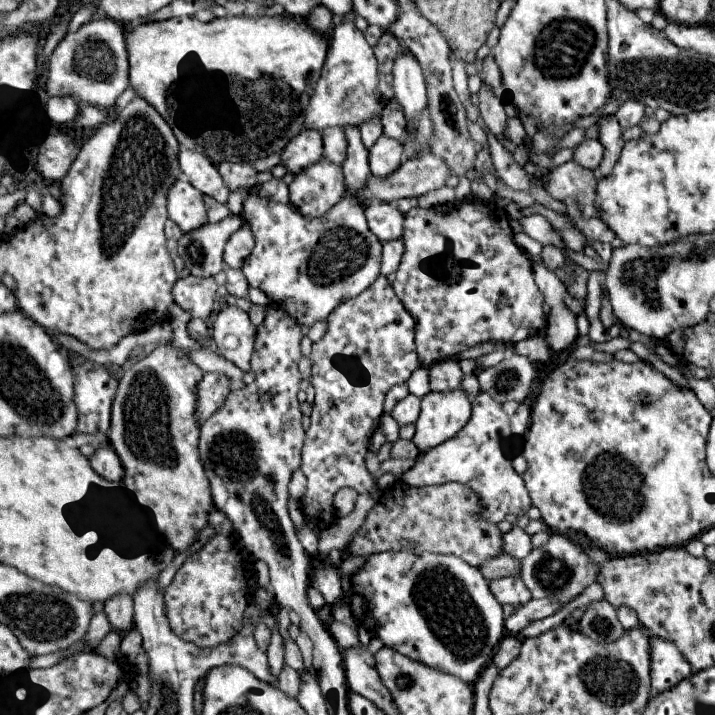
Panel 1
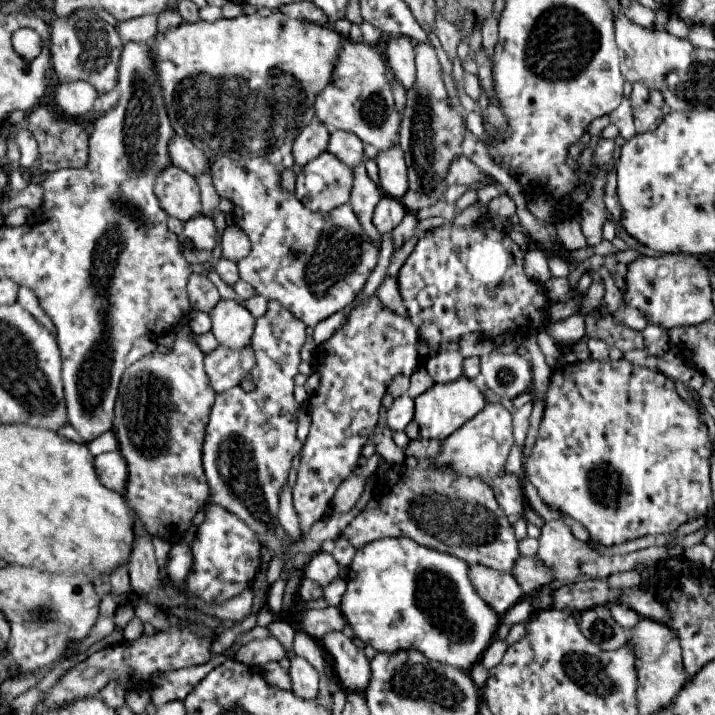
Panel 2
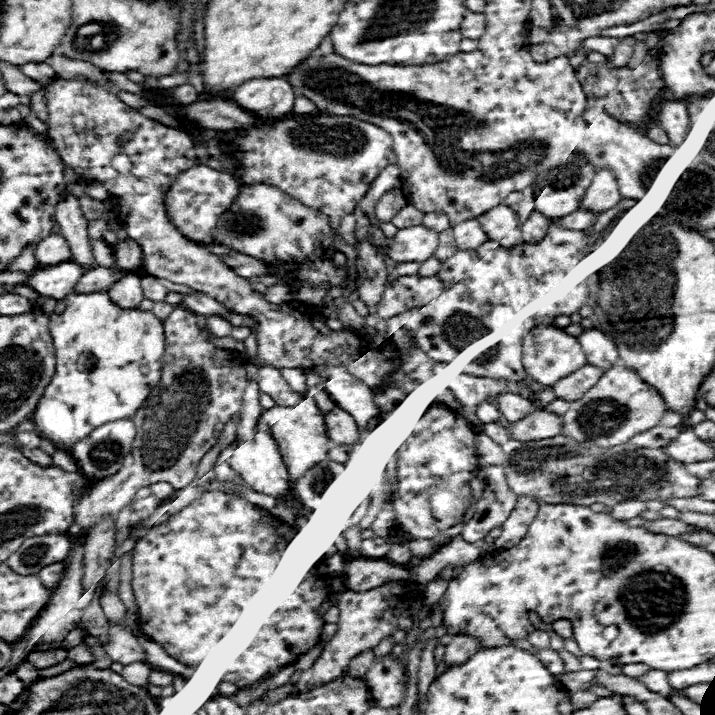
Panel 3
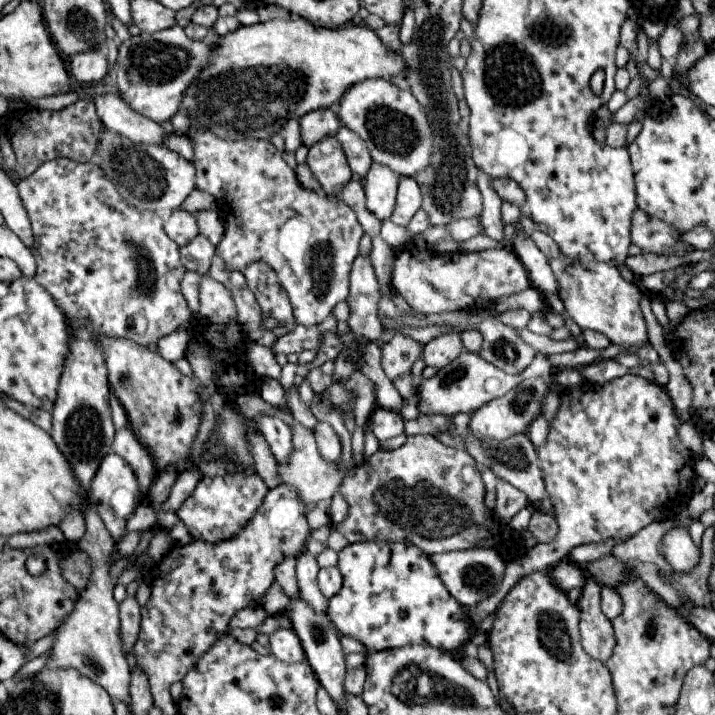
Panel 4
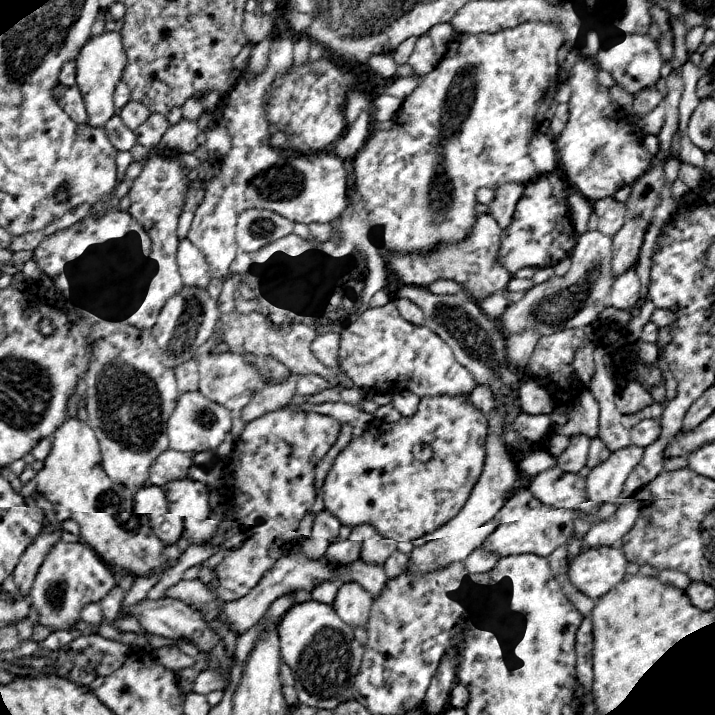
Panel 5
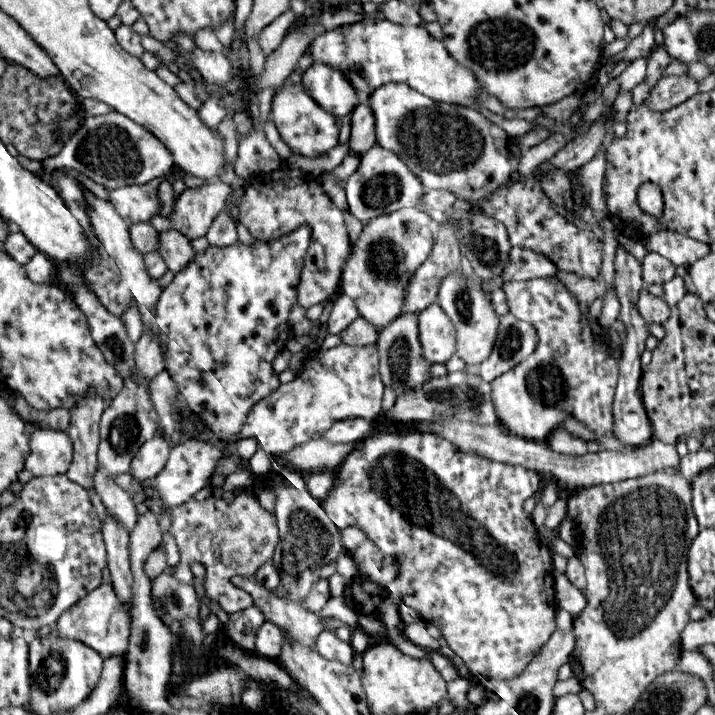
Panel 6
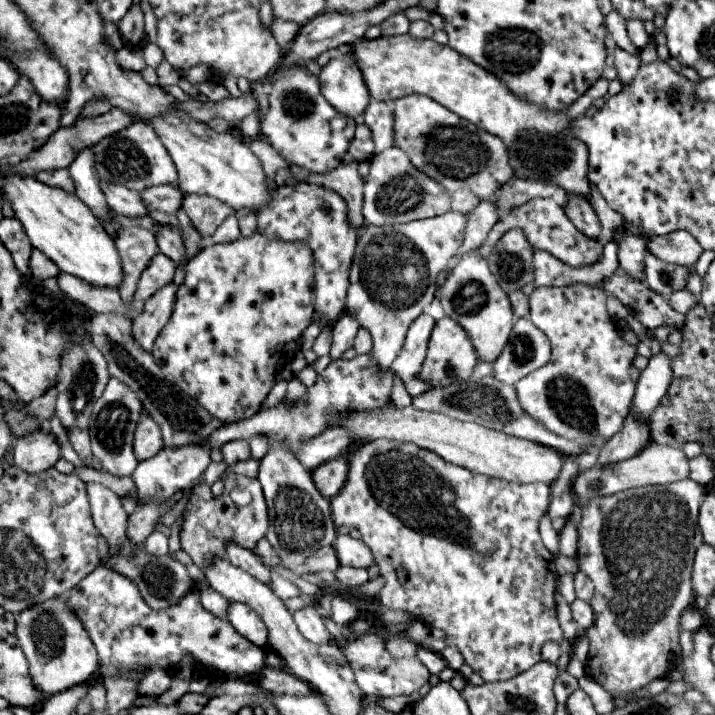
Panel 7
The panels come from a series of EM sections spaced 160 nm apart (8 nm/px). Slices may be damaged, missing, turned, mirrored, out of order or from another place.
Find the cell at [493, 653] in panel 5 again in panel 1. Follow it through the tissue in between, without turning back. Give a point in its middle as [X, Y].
[8, 378]

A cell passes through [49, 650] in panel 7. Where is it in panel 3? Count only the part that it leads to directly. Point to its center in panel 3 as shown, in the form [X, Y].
[16, 11]

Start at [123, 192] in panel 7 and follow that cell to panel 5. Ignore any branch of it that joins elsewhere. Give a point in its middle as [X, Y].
[353, 605]

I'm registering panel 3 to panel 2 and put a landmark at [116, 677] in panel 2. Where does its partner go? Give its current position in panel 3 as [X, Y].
[65, 67]

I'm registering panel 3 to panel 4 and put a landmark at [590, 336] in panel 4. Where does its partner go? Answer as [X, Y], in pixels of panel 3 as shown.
[358, 591]

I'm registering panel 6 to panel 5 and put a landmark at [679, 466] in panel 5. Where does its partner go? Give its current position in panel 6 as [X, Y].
[100, 590]

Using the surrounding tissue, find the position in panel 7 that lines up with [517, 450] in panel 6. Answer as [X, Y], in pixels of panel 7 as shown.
[525, 459]

